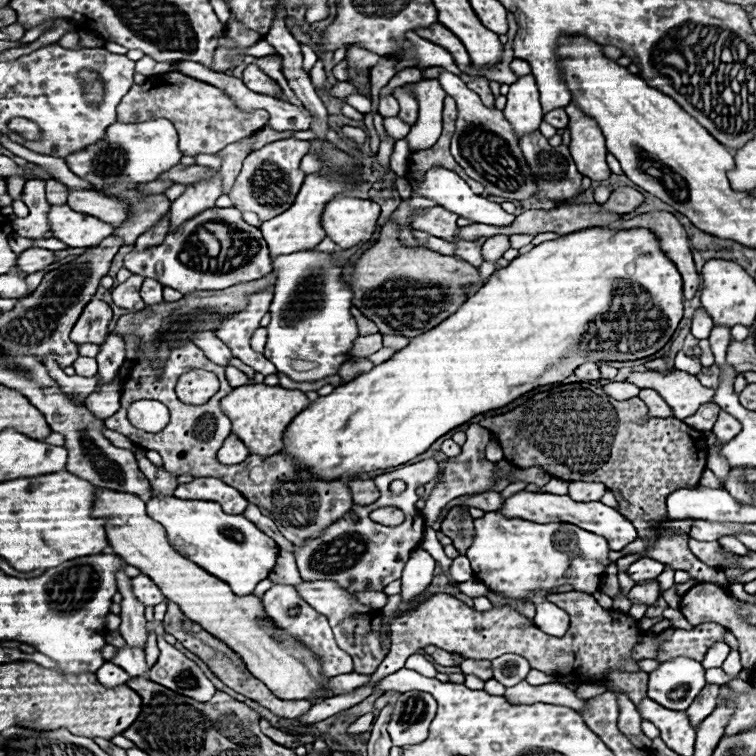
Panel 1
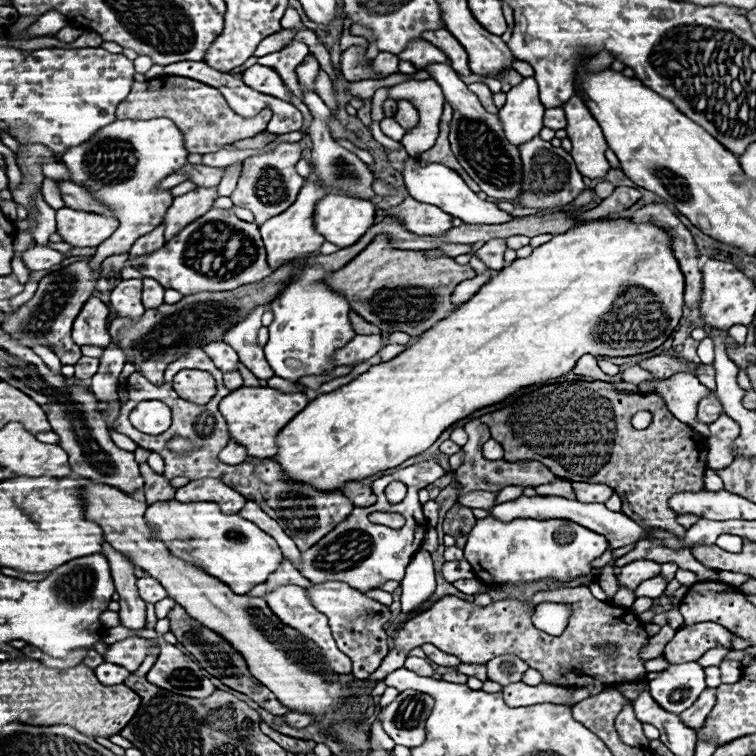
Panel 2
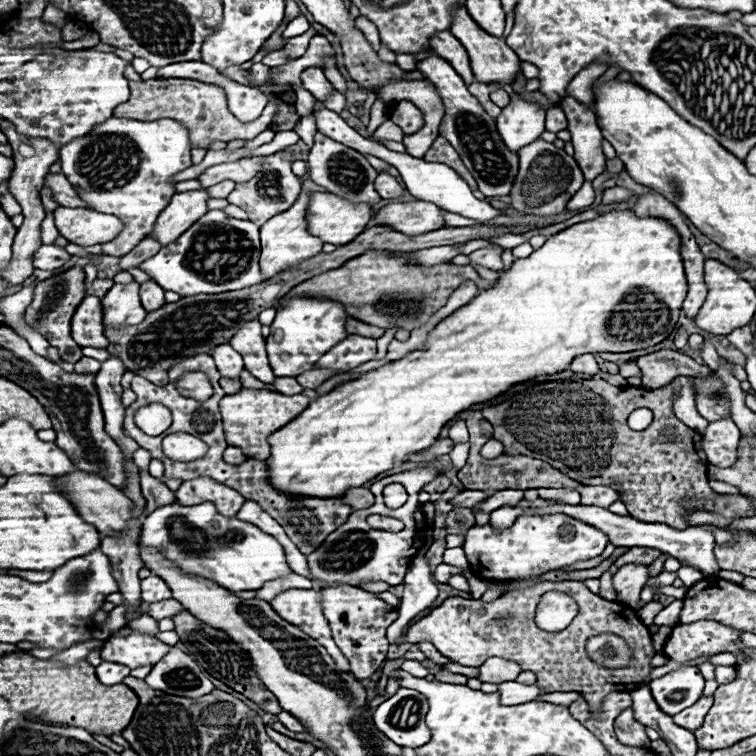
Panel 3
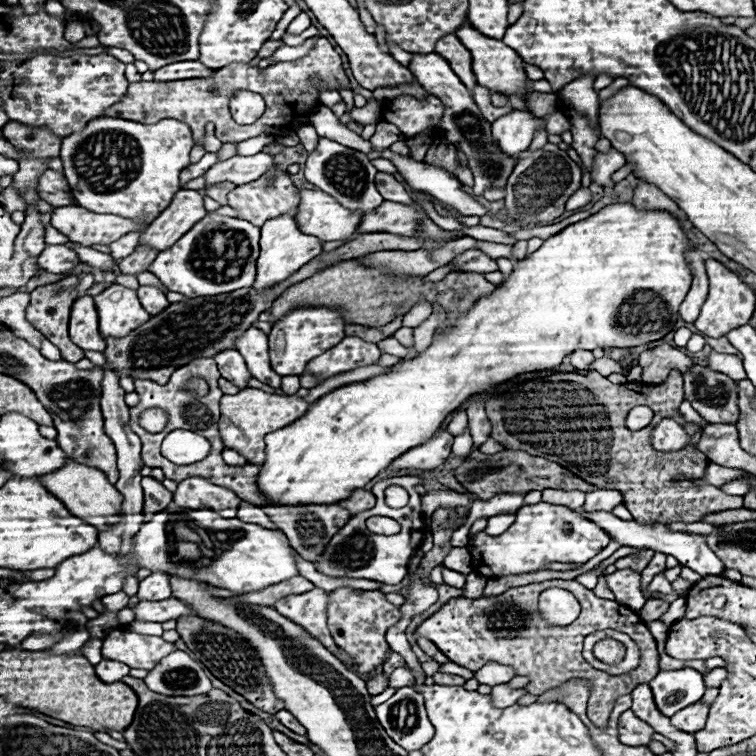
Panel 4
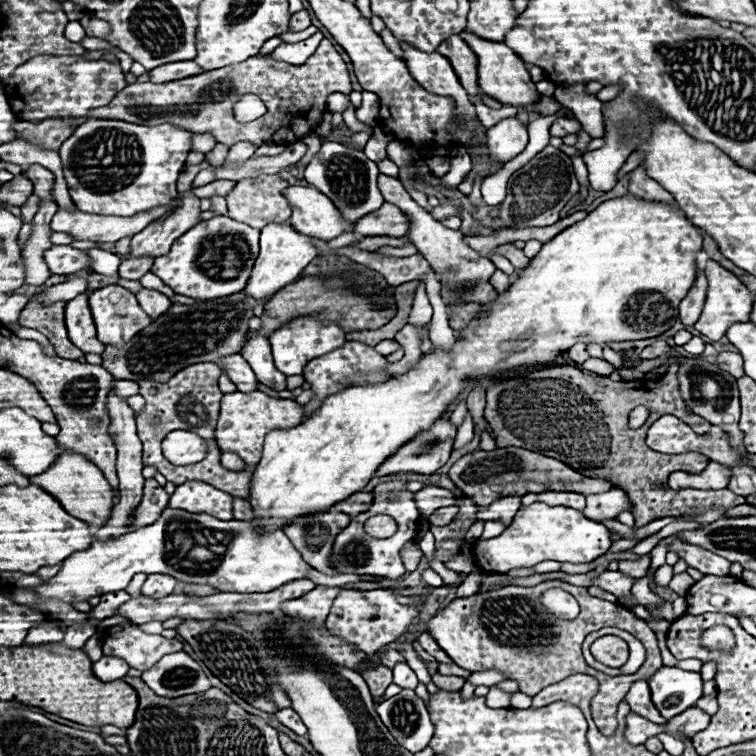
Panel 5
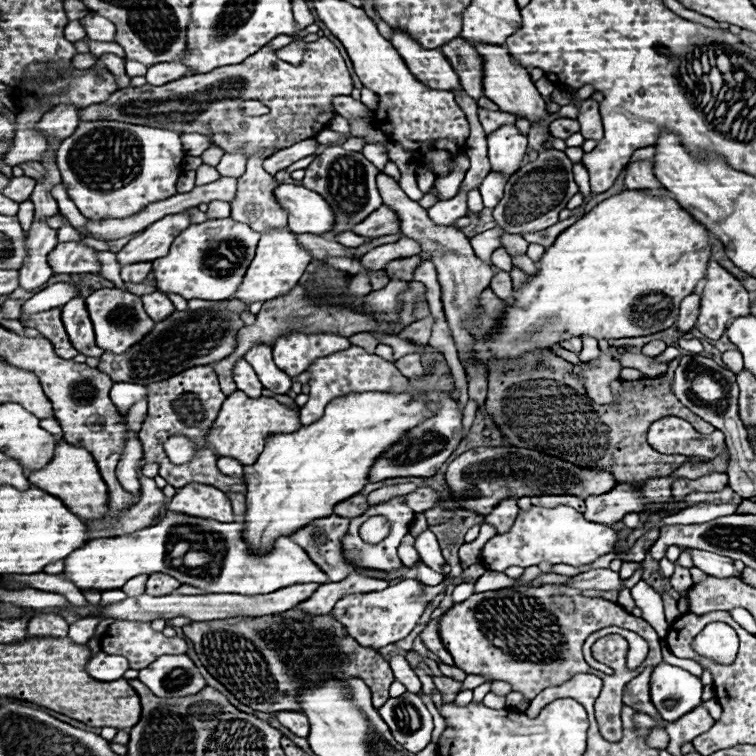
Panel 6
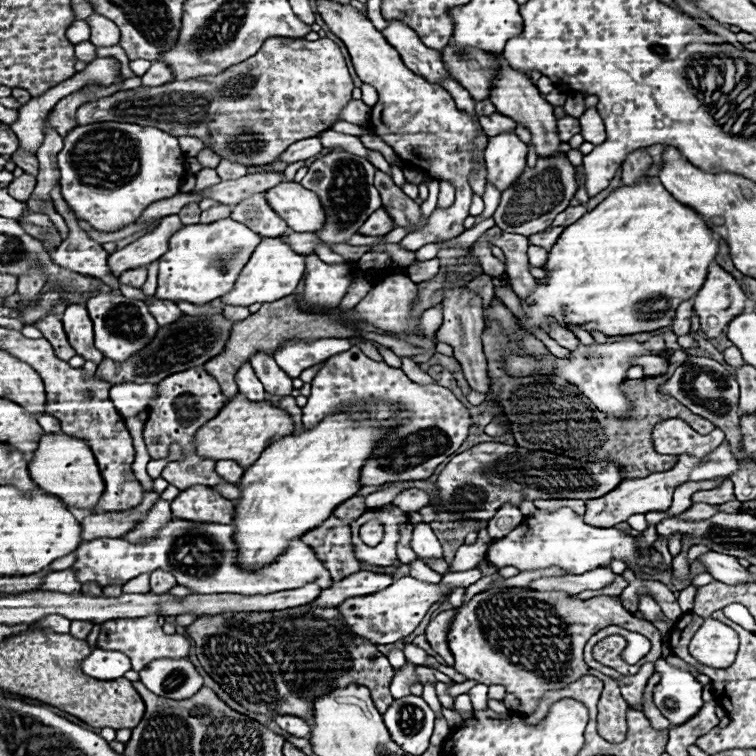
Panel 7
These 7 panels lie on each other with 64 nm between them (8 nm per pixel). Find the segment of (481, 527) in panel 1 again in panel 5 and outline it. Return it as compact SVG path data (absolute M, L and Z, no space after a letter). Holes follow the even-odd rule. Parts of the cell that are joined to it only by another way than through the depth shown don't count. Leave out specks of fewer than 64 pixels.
M534 502L522 506L512 524L496 538L474 542L474 564L482 572L506 574L514 568L532 568L544 560L586 564L602 556L612 544L612 534L600 522L588 520L582 512L566 506L548 506ZM546 590L540 600L555 619L571 620L576 618L580 612L576 598L564 590Z

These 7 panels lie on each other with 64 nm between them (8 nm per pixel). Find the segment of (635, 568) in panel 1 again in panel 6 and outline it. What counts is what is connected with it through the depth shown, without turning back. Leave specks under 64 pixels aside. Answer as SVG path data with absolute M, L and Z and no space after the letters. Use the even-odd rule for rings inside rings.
M596 568L590 572L578 574L578 576L574 576L572 582L568 582L568 586L580 588L580 590L606 590L606 592L608 590L620 592L622 588L626 588L620 574L610 568Z

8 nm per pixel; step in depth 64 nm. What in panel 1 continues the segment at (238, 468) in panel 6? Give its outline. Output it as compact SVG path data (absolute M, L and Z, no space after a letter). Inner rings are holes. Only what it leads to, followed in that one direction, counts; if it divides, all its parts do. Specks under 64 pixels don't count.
M232 434L224 440L224 446L218 450L218 460L222 464L240 464L248 458L248 450L242 444L242 440L236 440Z

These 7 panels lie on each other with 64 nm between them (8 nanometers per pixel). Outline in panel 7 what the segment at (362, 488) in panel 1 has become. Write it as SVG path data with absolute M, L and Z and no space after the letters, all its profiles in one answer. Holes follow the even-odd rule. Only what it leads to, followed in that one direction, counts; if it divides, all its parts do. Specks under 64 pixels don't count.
M352 496L350 500L346 500L346 502L342 502L342 504L338 504L338 506L334 508L334 516L340 516L340 520L352 522L352 520L360 518L364 510L366 510L364 498L362 498L362 496Z

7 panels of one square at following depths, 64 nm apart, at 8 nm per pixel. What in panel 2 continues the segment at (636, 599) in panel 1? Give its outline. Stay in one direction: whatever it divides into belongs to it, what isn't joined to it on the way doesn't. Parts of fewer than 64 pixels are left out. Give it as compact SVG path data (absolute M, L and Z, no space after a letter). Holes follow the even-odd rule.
M656 576L656 578L652 578L652 580L642 582L642 584L634 590L634 596L636 596L636 598L640 598L640 596L648 596L648 598L654 600L654 598L662 596L664 588L666 588L666 580L664 580L662 576Z

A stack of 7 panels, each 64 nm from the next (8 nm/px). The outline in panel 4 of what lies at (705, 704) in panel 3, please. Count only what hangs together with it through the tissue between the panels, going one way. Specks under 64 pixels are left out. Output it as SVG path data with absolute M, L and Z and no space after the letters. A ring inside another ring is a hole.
M696 702L688 708L682 708L680 712L676 712L672 716L672 724L684 732L696 732L700 728L704 728L706 718L708 718L708 704L706 702Z

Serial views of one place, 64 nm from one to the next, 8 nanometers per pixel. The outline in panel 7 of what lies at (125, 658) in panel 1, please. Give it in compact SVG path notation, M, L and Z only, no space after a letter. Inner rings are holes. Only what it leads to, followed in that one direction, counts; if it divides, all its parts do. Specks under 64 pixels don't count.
M146 616L146 618L132 618L132 620L108 620L102 624L100 636L98 636L98 648L104 650L116 650L124 652L132 660L132 670L140 672L146 668L152 660L158 658L186 658L190 652L190 642L182 634L166 636L160 626L156 626L158 616Z

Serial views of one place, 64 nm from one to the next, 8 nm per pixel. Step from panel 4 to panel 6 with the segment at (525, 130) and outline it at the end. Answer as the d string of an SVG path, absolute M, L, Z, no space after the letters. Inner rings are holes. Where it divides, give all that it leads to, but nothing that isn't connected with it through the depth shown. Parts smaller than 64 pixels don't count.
M504 124L488 134L488 158L492 172L504 172L512 176L520 168L520 160L526 154L526 136L516 124Z

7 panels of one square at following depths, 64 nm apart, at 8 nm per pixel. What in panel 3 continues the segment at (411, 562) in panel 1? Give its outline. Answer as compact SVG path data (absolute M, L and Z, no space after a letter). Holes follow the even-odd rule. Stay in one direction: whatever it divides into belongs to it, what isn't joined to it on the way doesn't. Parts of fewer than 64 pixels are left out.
M418 552L418 556L412 560L402 584L404 584L404 594L400 598L400 616L396 618L396 622L388 626L388 640L392 644L402 644L402 634L410 624L410 620L418 612L426 610L438 596L436 580L432 576L424 552Z

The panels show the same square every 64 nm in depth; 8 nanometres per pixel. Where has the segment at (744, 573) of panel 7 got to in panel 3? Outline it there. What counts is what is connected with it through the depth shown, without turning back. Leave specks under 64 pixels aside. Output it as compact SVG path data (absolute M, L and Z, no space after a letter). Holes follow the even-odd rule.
M520 500L518 506L502 506L498 510L494 510L490 514L490 524L496 526L496 528L506 528L508 524L512 524L512 520L516 520L516 516L522 516L522 514L566 514L566 516L572 516L576 520L582 520L584 524L590 524L598 530L602 530L608 538L610 538L610 544L614 546L646 546L646 548L656 548L664 554L670 554L674 558L680 558L680 560L686 560L688 564L696 566L700 572L704 574L716 574L720 568L716 566L716 560L714 560L714 554L712 554L712 540L714 540L714 528L718 526L712 526L712 524L702 524L702 526L688 526L686 530L674 530L666 524L648 524L648 522L638 522L634 520L632 516L620 516L620 514L614 514L610 512L608 508L602 508L602 506L584 506L584 504L564 504L564 502L554 502L554 500L534 500L534 502L528 502L528 500Z

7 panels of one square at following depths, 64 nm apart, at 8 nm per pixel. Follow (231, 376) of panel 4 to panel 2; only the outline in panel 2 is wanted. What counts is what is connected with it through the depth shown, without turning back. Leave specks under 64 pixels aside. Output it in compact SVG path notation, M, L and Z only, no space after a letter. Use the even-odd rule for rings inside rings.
M214 340L214 342L204 344L202 348L204 348L204 352L210 356L210 360L212 360L222 372L236 370L238 356L236 356L236 352L234 352L228 344L224 344L224 342L220 342L220 340Z

